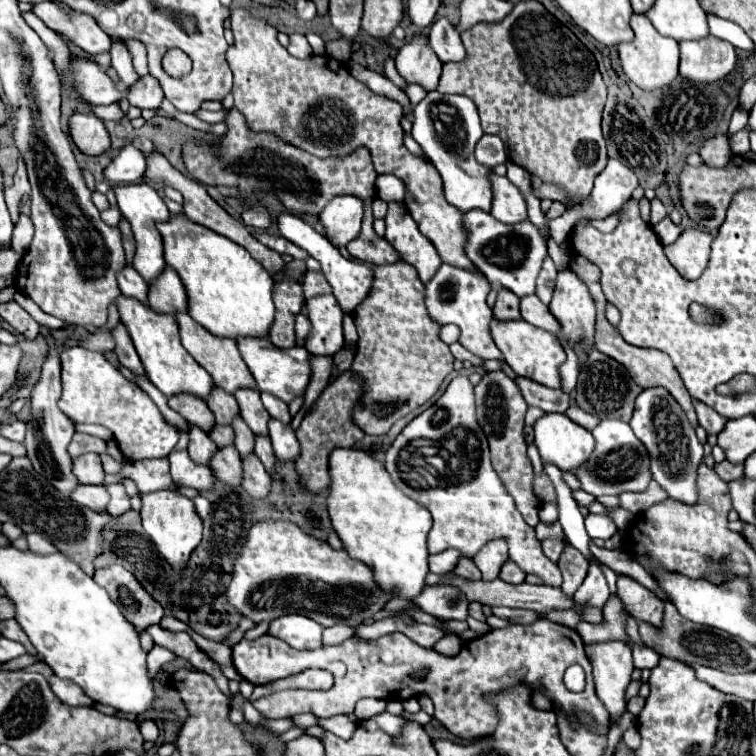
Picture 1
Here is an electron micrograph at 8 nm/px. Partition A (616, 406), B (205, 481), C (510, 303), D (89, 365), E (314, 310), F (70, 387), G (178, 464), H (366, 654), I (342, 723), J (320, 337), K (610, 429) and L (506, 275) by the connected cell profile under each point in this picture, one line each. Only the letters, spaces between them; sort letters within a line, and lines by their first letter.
A
B G
C
D F
E J
H
I
K
L

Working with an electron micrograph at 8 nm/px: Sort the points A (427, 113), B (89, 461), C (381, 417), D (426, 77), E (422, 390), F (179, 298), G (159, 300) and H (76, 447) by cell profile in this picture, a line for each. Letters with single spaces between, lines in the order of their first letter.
A
B
C E
D
F G
H

